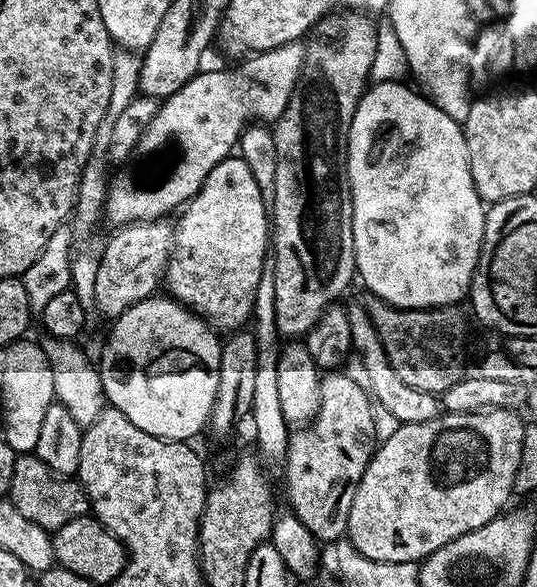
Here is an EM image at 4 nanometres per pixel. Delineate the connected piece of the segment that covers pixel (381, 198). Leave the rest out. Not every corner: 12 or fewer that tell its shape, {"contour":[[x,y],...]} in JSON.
{"contour":[[373,83],[349,130],[356,274],[469,294],[486,204],[462,124]]}

